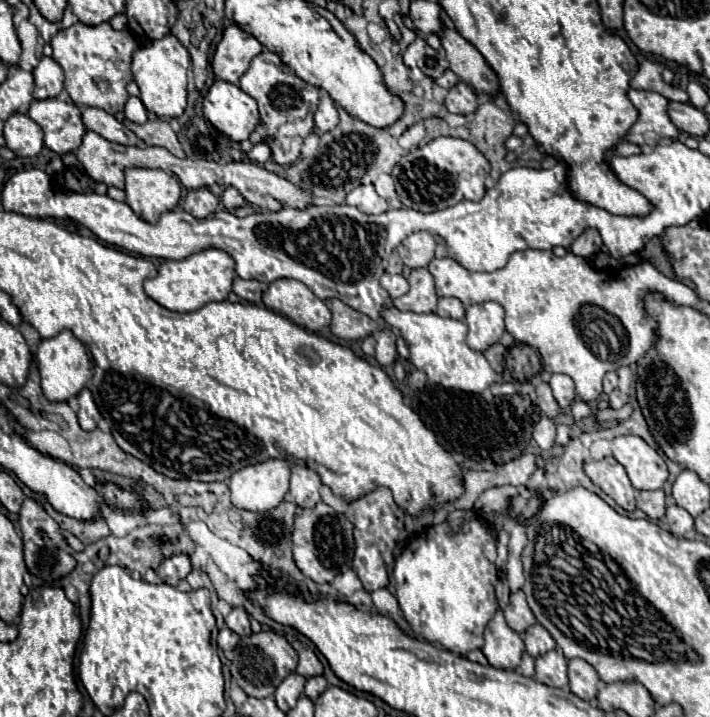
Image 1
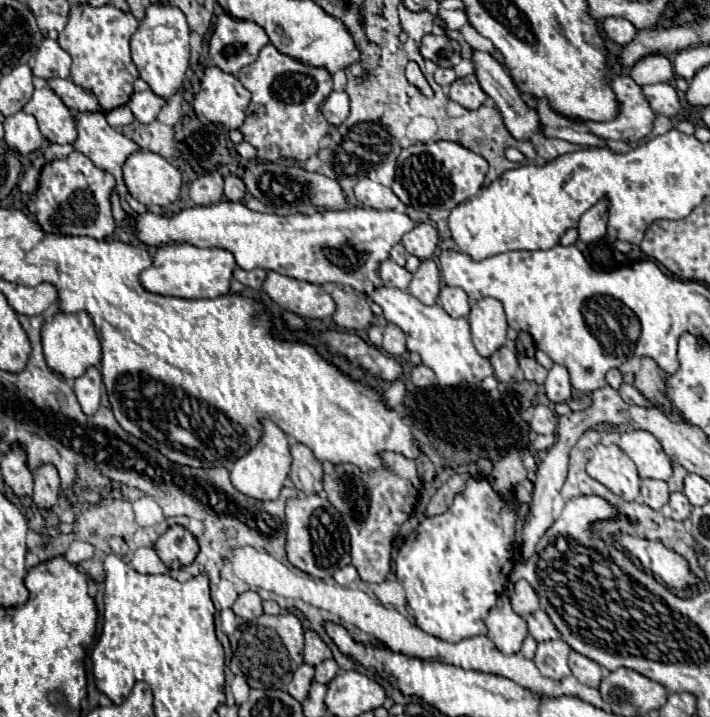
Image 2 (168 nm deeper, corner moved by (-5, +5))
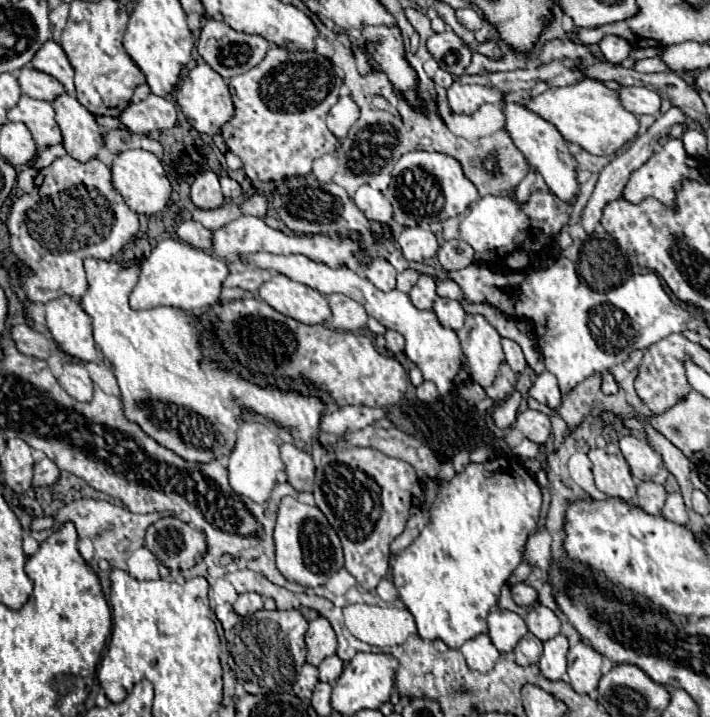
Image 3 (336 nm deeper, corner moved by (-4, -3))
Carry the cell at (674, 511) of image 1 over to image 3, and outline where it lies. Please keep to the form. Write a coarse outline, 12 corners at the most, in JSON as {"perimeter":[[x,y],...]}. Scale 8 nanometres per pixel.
{"perimeter":[[680,493],[668,495],[662,515],[678,525],[688,523]]}

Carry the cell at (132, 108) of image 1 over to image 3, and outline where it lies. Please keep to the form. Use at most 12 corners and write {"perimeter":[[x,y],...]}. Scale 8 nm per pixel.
{"perimeter":[[150,93],[130,103],[120,121],[134,133],[176,125],[172,101]]}

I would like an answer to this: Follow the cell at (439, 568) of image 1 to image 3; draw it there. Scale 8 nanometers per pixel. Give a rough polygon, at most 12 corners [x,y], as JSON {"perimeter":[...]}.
{"perimeter":[[518,459],[468,463],[392,563],[422,639],[488,633],[536,529]]}

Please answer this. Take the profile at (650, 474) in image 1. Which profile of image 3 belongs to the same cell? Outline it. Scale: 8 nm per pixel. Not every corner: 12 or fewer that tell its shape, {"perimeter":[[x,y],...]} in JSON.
{"perimeter":[[620,437],[638,481],[666,483],[662,457],[644,439]]}

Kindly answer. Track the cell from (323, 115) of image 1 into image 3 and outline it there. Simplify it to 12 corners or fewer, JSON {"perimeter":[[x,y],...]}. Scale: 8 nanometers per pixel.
{"perimeter":[[340,97],[330,109],[326,125],[344,139],[356,119],[354,99]]}

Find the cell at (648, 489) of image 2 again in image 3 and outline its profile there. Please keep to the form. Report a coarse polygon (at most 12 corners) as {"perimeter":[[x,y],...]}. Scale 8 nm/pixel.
{"perimeter":[[638,483],[638,505],[660,513],[666,503],[664,485]]}

